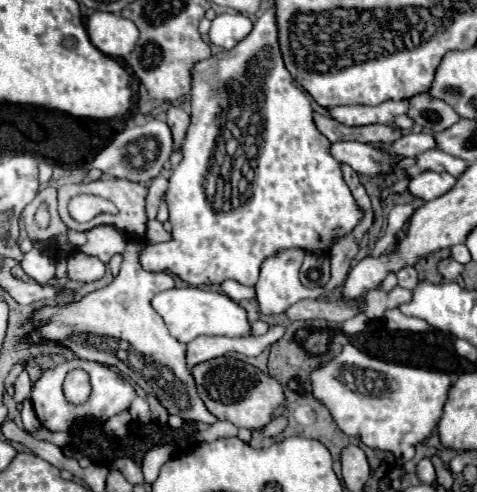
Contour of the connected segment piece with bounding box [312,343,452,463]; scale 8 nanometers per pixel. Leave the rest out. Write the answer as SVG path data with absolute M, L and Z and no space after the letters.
M348 343L338 357L312 373L312 387L314 397L328 407L346 435L360 435L366 447L392 451L400 463L408 463L416 443L424 441L438 425L452 379L448 373L374 359Z

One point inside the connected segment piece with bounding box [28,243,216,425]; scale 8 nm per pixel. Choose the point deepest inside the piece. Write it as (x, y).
(116, 325)

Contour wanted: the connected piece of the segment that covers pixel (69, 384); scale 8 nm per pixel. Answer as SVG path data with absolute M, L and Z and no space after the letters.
M74 369L66 375L64 379L64 395L70 403L74 405L82 405L88 401L88 395L92 391L92 385L90 385L90 379L88 379L88 373L82 371L82 369Z

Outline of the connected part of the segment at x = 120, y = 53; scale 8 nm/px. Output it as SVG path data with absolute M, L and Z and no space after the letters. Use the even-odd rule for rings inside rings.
M92 13L88 17L86 29L92 45L108 57L126 57L138 41L136 25L130 19L114 13Z

